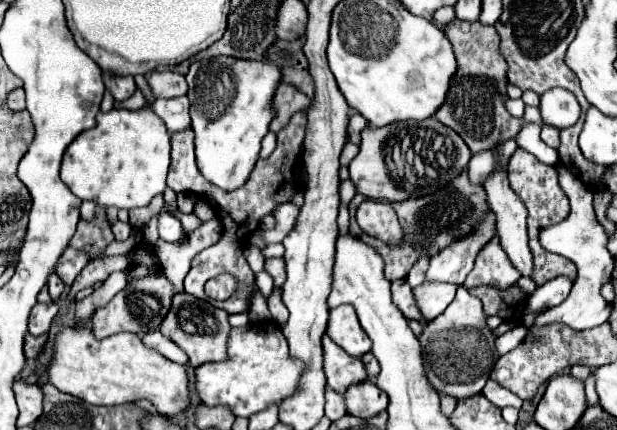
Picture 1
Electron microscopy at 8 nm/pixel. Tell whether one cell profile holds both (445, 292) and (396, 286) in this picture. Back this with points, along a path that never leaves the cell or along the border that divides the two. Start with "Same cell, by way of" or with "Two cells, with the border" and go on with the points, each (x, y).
Two cells, with the border (412, 288), (412, 294), (415, 298), (415, 303), (417, 304), (419, 311), (421, 311), (421, 313), (423, 314), (423, 317), (425, 317), (425, 322)

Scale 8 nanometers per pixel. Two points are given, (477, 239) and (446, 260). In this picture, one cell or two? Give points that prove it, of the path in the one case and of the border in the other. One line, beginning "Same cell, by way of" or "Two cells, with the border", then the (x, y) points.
Same cell, by way of (460, 250)

